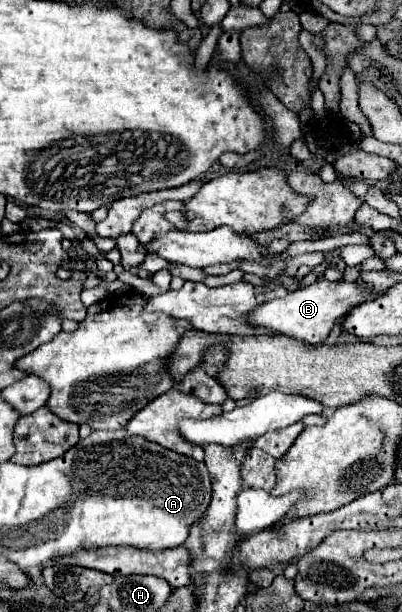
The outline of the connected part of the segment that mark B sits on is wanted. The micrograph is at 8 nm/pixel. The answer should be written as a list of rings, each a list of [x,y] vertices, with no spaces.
[[[319,279],[319,281],[311,283],[309,287],[291,291],[283,299],[273,299],[273,301],[257,305],[253,311],[249,311],[245,315],[245,321],[251,327],[265,327],[265,329],[273,331],[275,335],[285,335],[285,337],[291,337],[291,339],[297,339],[297,341],[303,341],[309,345],[317,345],[317,343],[321,345],[327,339],[335,319],[345,315],[351,305],[359,305],[369,299],[373,299],[373,295],[369,295],[357,283],[345,283],[345,281],[331,283],[331,281]]]

